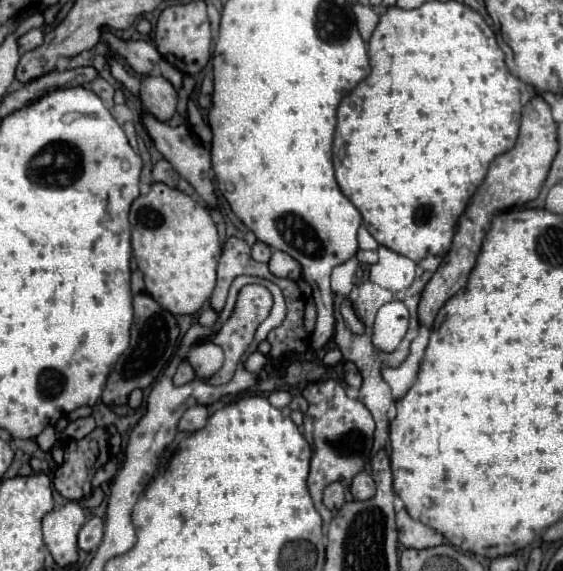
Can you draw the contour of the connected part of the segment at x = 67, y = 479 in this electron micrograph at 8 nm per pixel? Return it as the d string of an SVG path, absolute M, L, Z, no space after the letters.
M93 429L81 441L67 441L65 463L55 473L57 491L69 501L81 501L93 493L91 479L109 461L109 431Z

